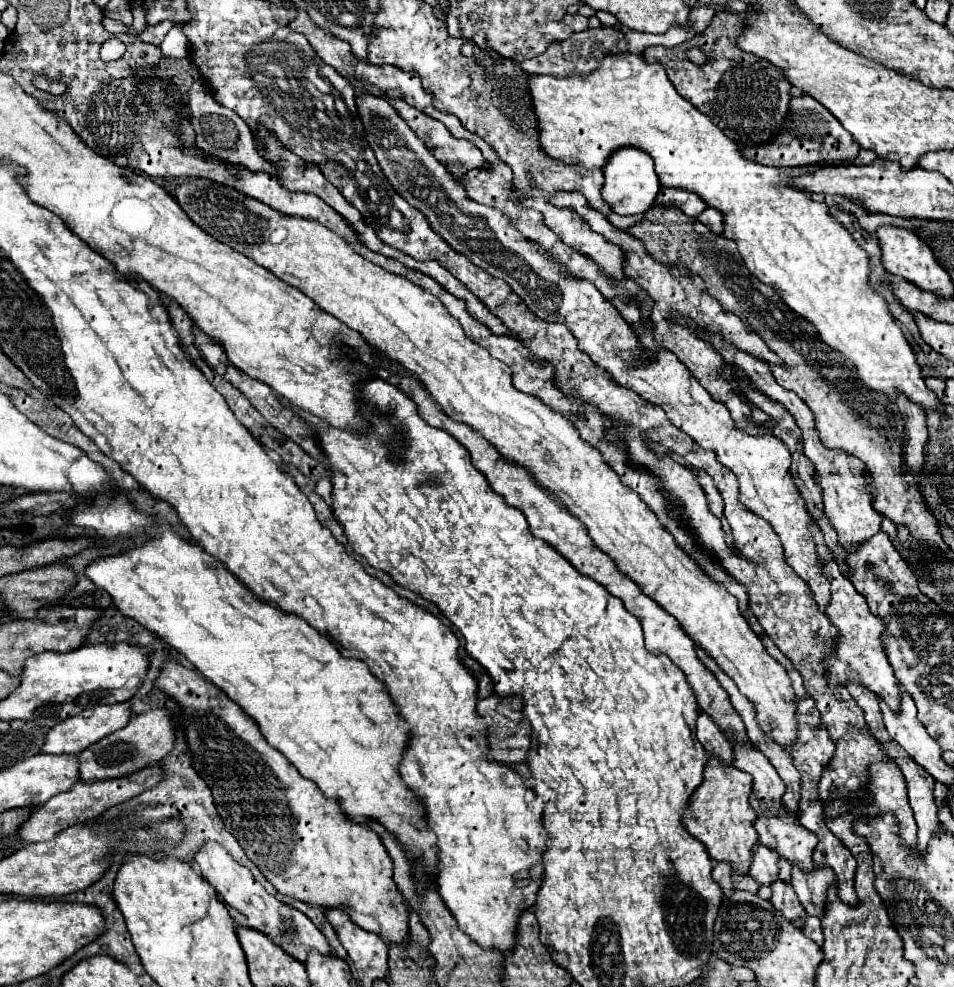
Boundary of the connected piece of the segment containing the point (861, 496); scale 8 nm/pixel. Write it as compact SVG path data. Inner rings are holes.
M675 314L677 322L681 326L689 326L693 334L697 334L699 338L703 338L709 346L713 346L725 362L741 368L751 382L763 390L763 394L767 394L769 398L781 402L791 416L795 418L797 426L801 428L801 440L805 444L805 456L815 464L817 470L817 482L823 488L823 500L825 500L825 514L831 522L831 526L837 530L839 534L839 544L841 546L857 546L857 542L865 542L865 538L871 538L879 528L881 528L881 514L873 508L873 488L867 484L867 480L863 478L863 462L857 460L855 456L843 452L843 450L831 450L827 446L823 446L823 442L817 438L817 430L815 430L815 422L813 422L813 414L807 408L807 404L791 390L779 386L769 370L769 366L765 362L757 362L757 358L753 358L751 354L745 354L743 350L737 350L731 342L727 342L719 332L709 332L699 328L691 318L683 316L683 314Z

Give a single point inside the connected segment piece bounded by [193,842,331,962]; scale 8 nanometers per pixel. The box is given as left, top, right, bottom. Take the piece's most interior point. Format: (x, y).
(235, 885)

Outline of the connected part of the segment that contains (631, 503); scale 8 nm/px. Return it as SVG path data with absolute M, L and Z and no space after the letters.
M195 178L177 188L175 200L191 216L191 220L197 226L201 226L205 232L209 232L213 238L245 254L247 258L261 264L263 268L271 270L279 280L287 282L289 286L299 288L319 308L339 318L351 330L357 330L373 348L381 350L391 360L399 362L409 372L413 372L425 384L425 388L431 390L431 396L437 400L437 404L443 408L445 414L449 414L457 422L465 422L473 426L491 444L495 444L495 448L507 460L517 462L523 468L527 468L539 486L545 486L545 490L557 492L557 498L561 498L561 502L569 506L569 512L573 512L573 516L577 516L585 524L595 546L603 550L605 554L609 554L615 560L615 564L621 568L621 572L625 572L635 584L639 584L641 590L649 598L653 598L665 612L675 616L681 628L685 630L685 634L691 640L699 642L699 646L709 652L709 656L723 668L723 672L735 680L743 696L755 702L759 726L767 734L773 734L773 740L777 740L781 746L789 746L795 742L797 720L795 720L795 692L791 688L791 680L785 668L765 652L759 636L751 630L751 626L739 612L737 598L731 596L719 582L703 574L697 562L659 524L659 520L645 506L645 502L633 490L623 486L617 474L605 464L601 454L597 454L597 450L593 450L593 446L589 446L587 442L581 442L571 422L567 422L561 414L549 410L539 398L523 394L521 390L513 386L509 366L493 358L485 348L477 346L477 342L473 342L461 330L461 324L457 322L457 318L453 318L445 310L443 302L437 296L429 294L427 290L409 282L407 278L391 274L383 270L381 266L375 266L373 262L365 260L341 236L333 234L329 228L313 220L285 216L269 208L267 204L253 200L241 194L239 190L233 190L231 186L217 184L205 178Z

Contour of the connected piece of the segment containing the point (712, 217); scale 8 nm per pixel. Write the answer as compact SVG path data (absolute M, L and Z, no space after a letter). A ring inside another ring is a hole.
M707 208L707 210L699 216L699 220L701 220L713 234L721 234L721 230L723 230L723 226L721 226L721 212L717 212L717 210L713 210L713 208Z

